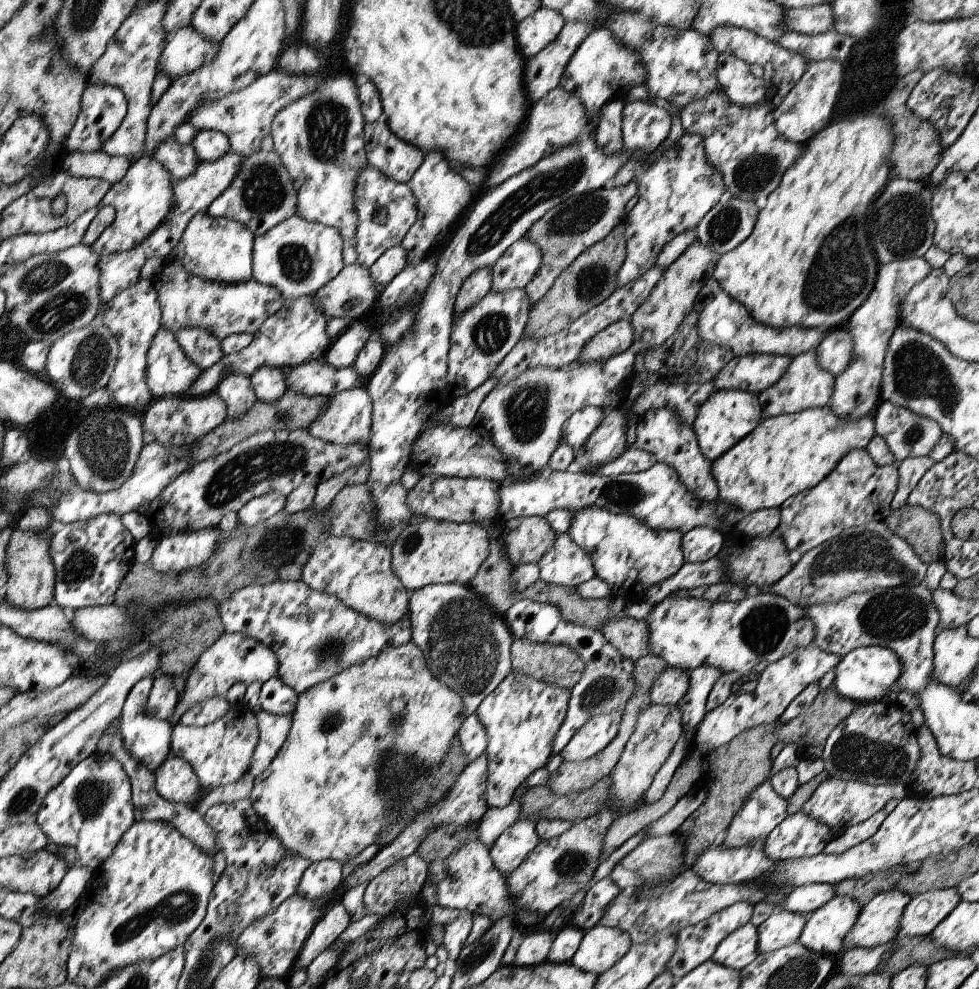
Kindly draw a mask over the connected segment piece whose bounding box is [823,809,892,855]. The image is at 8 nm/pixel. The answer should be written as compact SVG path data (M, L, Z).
M880 810L875 816L868 818L868 821L856 824L842 833L838 833L831 842L824 848L823 853L841 854L850 848L861 844L871 838L882 825L882 822L892 813L892 810Z

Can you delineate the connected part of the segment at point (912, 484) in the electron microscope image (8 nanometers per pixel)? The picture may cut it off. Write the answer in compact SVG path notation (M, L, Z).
M907 457L898 464L900 480L898 490L891 503L892 510L908 505L910 494L917 488L922 476L934 465L934 460L927 457Z

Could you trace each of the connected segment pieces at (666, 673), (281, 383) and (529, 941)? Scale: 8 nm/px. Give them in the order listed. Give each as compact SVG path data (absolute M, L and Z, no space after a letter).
M668 666L655 680L649 691L651 703L678 705L689 690L690 672Z
M267 365L260 366L250 376L251 386L255 391L255 399L266 403L275 402L285 392L286 375L282 370Z
M548 930L528 934L522 940L520 948L516 950L516 959L512 964L516 967L534 967L543 964L547 961L552 942L552 934Z

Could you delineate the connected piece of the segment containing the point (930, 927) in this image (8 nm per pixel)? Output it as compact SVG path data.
M954 887L932 889L912 897L903 909L895 940L930 935L960 902Z

